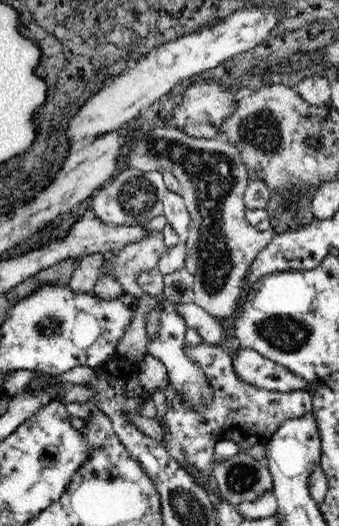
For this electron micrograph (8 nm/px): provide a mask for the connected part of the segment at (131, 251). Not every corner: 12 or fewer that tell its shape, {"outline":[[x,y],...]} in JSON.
{"outline":[[163,234],[121,248],[105,258],[109,274],[133,298],[143,298],[137,276],[157,268]]}

